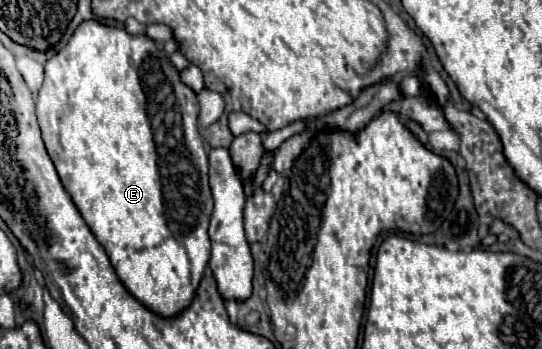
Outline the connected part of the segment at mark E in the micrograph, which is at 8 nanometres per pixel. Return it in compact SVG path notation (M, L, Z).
M97 20L81 22L75 28L69 42L65 44L65 48L59 50L53 58L49 58L45 62L45 80L43 80L43 86L37 96L37 120L39 120L41 132L43 132L45 148L57 168L57 174L59 174L65 190L73 198L75 206L79 208L83 220L87 222L87 226L91 228L91 232L95 234L99 244L105 248L105 252L107 252L117 276L125 284L125 288L139 302L143 302L153 312L165 316L165 318L177 316L181 310L185 310L189 306L189 302L193 300L193 294L199 286L199 280L207 268L209 252L211 252L207 228L209 228L209 218L213 212L213 198L211 198L211 188L209 188L209 180L207 180L207 152L203 148L203 140L197 130L197 114L199 114L197 94L181 82L177 68L171 64L171 60L167 62L167 56L165 56L165 70L163 70L163 52L155 40L147 38L145 34L139 34L139 36L127 34L125 30L119 30L115 26L105 26Z

